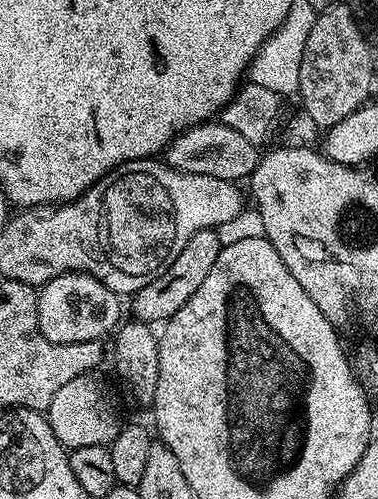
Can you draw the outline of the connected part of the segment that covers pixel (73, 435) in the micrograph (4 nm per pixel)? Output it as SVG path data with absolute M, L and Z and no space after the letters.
M82 374L56 392L46 411L46 419L59 443L68 450L76 447L110 445L122 427L116 402L107 386L94 374Z

